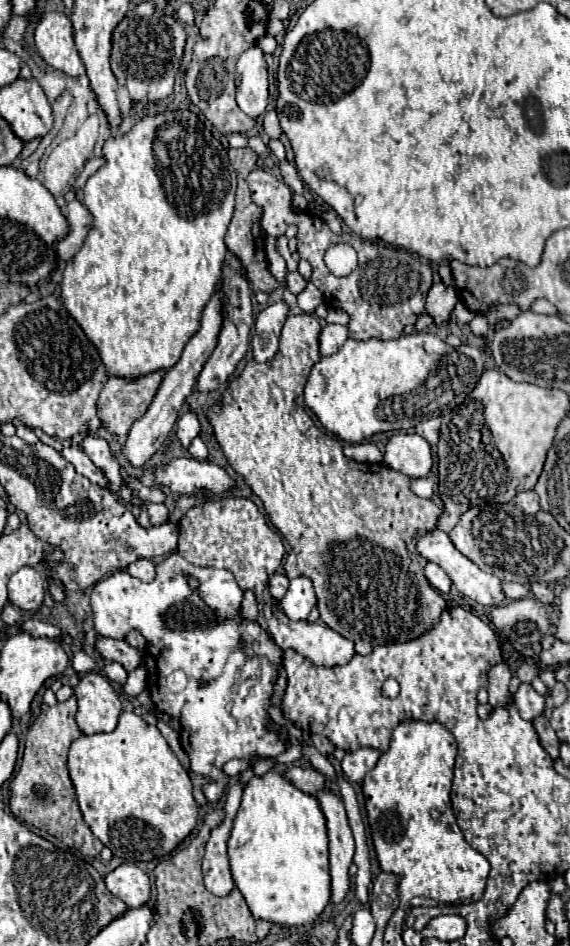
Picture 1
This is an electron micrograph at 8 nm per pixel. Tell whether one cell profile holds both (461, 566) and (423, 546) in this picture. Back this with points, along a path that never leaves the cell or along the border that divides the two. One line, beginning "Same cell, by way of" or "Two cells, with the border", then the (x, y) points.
Same cell, by way of (443, 553)

